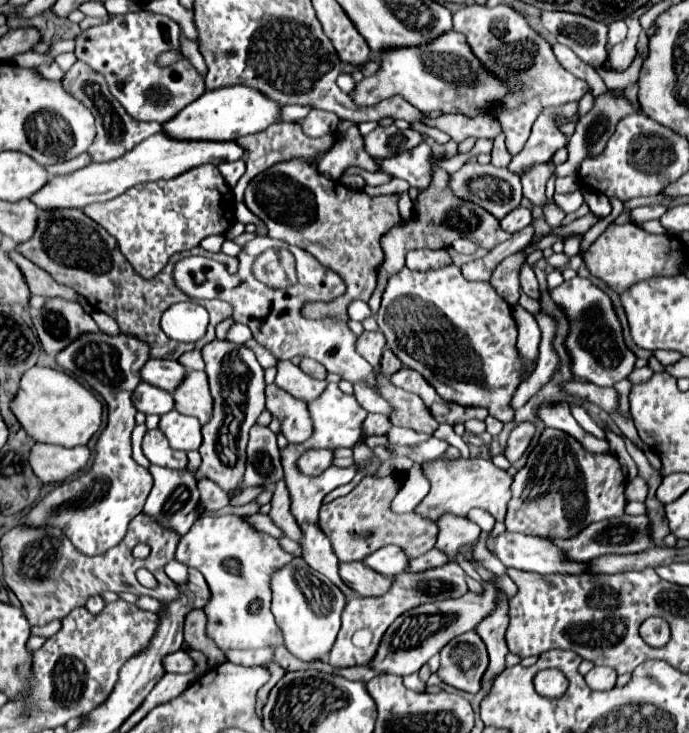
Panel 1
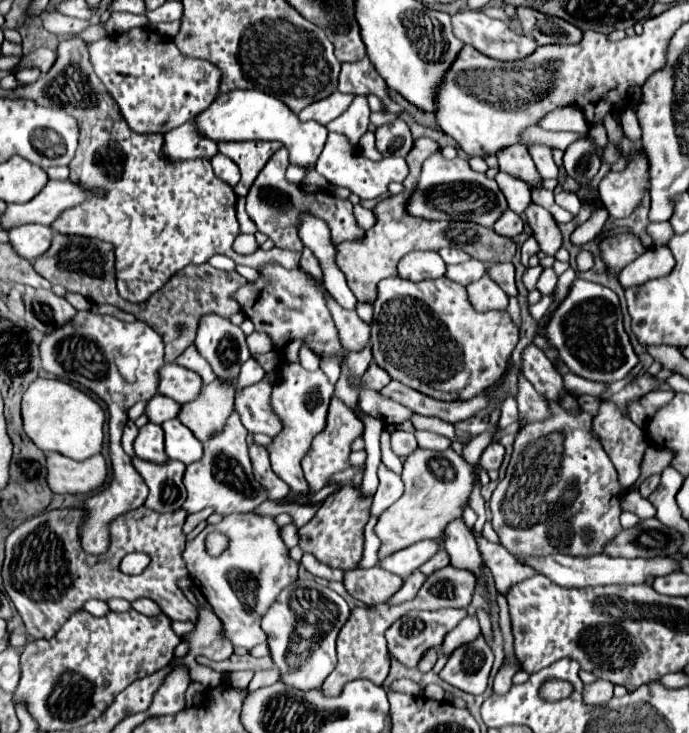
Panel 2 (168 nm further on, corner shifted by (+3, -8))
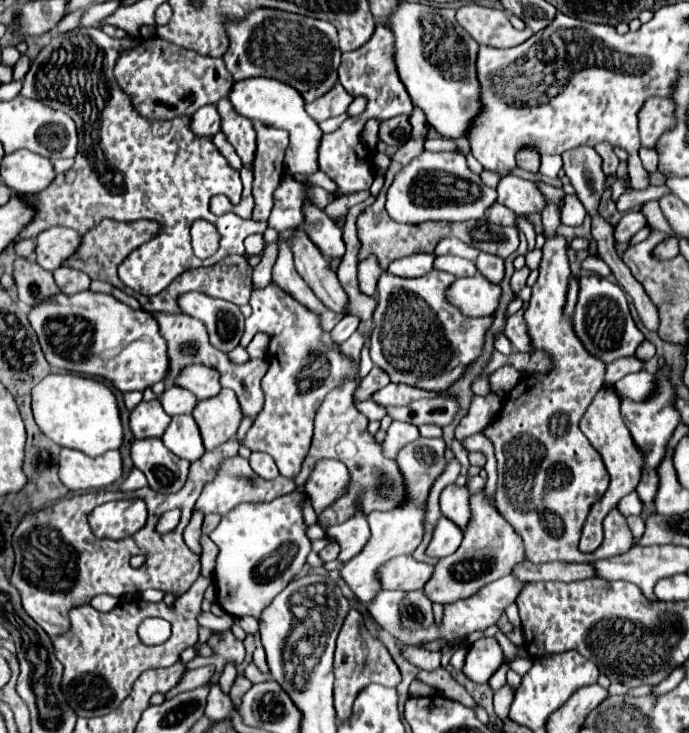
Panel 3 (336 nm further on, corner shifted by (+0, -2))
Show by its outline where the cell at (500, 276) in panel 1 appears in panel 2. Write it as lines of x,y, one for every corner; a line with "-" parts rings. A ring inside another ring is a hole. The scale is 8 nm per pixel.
482,276
480,280
472,282
466,286
468,300
478,312
488,312
488,310
506,310
508,306
508,296
502,292
498,284
494,284
488,276

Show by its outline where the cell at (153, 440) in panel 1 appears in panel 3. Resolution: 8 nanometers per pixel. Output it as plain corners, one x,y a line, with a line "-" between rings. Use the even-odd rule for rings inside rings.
153,400
153,402
141,402
131,412
129,426
131,426
131,432
137,440
161,438
169,426
169,420
171,418
165,414
159,400

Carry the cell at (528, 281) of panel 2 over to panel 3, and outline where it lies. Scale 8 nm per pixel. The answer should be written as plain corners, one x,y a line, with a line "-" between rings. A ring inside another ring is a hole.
524,266
520,270
516,270
511,277
510,286
515,294
526,286
526,280
530,274
530,269

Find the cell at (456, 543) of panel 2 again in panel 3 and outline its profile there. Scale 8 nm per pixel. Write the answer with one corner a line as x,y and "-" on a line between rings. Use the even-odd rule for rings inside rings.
455,484
447,486
439,498
439,508
445,518
449,518
463,532
471,520
469,510
469,492
467,488
459,488

